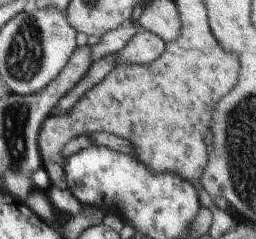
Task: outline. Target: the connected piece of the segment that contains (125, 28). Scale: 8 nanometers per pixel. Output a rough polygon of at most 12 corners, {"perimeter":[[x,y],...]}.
{"perimeter":[[128,21],[106,32],[91,48],[91,62],[120,51],[143,32]]}

